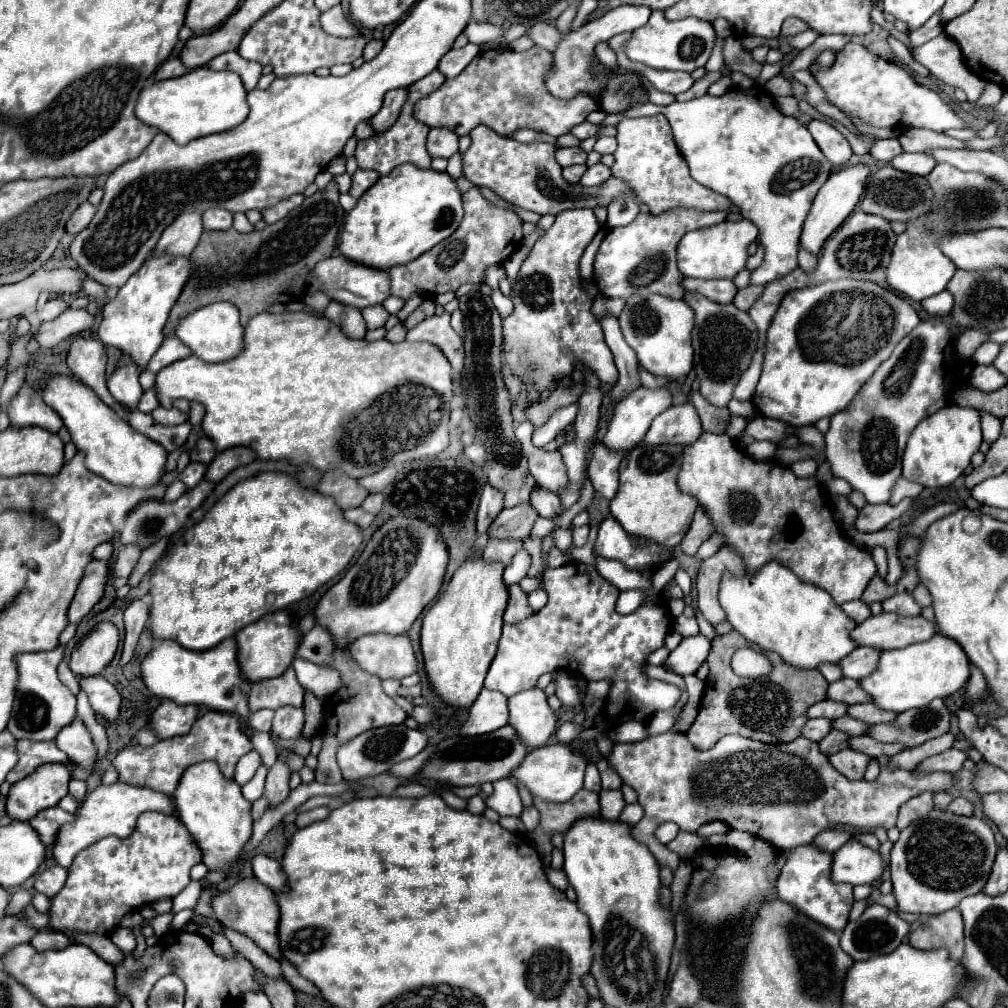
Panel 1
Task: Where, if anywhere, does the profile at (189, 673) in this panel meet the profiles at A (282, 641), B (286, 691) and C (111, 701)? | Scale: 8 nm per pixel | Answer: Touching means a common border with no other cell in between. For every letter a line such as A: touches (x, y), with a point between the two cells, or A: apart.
A: touches (239, 662)
B: touches (248, 697)
C: apart

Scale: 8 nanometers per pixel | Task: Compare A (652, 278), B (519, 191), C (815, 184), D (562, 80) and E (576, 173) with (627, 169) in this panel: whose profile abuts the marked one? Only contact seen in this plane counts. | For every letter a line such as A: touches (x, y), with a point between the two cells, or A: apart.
A: touches (686, 206)
B: touches (623, 181)
C: touches (686, 161)
D: apart
E: apart

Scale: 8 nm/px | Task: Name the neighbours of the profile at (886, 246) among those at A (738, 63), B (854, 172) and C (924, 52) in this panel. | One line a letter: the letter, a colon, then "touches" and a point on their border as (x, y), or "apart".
A: apart
B: touches (835, 229)
C: apart

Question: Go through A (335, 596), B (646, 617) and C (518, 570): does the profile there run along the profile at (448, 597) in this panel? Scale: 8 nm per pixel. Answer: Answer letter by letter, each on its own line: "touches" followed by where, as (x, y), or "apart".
A: touches (434, 599)
B: touches (493, 654)
C: touches (503, 578)

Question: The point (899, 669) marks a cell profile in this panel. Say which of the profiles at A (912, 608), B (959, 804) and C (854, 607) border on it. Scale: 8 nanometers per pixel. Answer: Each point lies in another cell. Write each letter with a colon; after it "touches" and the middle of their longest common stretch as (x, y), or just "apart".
A: apart
B: apart
C: apart

